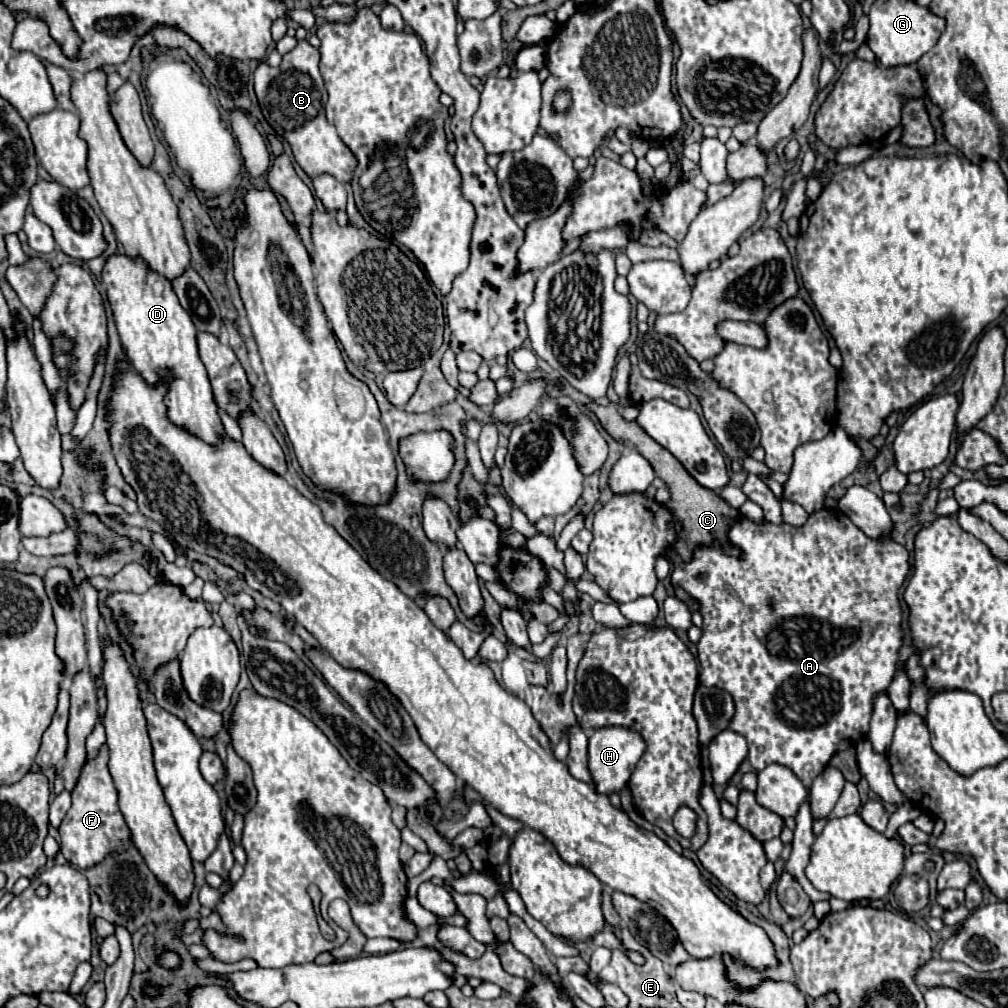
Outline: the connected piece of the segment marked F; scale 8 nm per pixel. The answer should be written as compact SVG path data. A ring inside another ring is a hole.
M101 746L99 756L95 760L85 762L81 776L71 792L73 804L71 804L65 820L59 826L61 852L67 858L67 862L75 864L79 870L85 870L85 868L101 862L101 858L105 858L105 854L123 850L129 840L129 828L117 806L117 790L113 786L113 778L109 774L109 770L107 770L107 762L109 762L107 746Z

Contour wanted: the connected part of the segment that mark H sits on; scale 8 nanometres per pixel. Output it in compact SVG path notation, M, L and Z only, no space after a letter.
M619 726L597 728L593 732L593 736L589 738L589 754L587 754L595 792L605 794L605 796L621 792L643 752L645 752L645 742L637 732L633 732L629 728L619 728Z

